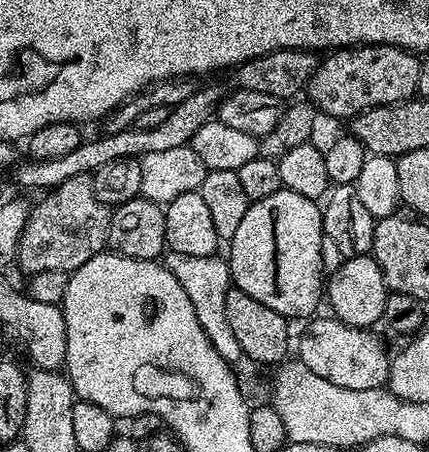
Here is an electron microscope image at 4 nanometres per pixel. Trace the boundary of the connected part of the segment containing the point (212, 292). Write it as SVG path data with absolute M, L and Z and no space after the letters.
M169 253L167 264L171 275L175 275L175 279L179 279L179 284L183 286L183 291L187 291L187 299L191 299L191 307L195 307L199 327L203 327L207 339L211 339L211 347L215 347L215 351L219 351L225 361L237 363L237 360L242 360L239 339L235 339L231 332L231 322L227 320L227 295L231 288L228 260L221 255L196 257Z

